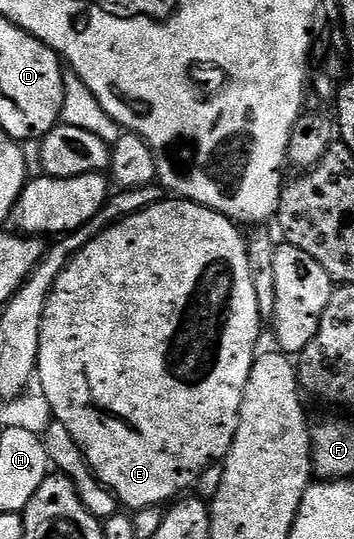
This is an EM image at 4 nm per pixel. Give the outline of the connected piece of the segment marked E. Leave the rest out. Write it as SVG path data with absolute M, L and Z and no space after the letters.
M164 198L159 204L153 204L124 218L120 223L105 228L96 238L92 238L88 246L84 246L70 259L70 265L63 270L60 278L56 278L54 289L50 291L40 326L36 373L37 383L42 383L40 392L51 403L53 419L64 425L68 434L72 434L72 438L82 447L82 452L98 479L120 498L123 505L165 505L171 498L181 497L185 488L192 487L194 479L209 464L217 465L225 461L230 452L238 429L244 386L248 382L248 374L260 348L258 335L261 334L264 324L264 317L260 314L256 302L256 289L252 287L252 270L248 270L246 236L238 232L241 232L239 225L216 210L206 208L202 204L194 204L190 200Z

